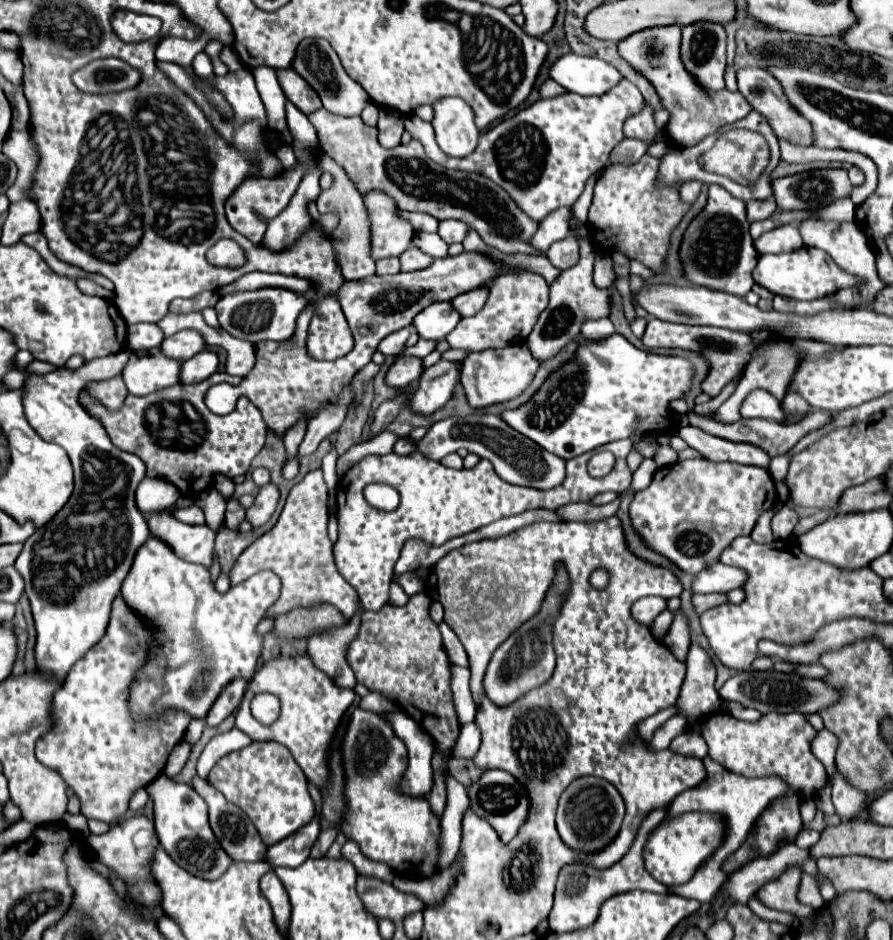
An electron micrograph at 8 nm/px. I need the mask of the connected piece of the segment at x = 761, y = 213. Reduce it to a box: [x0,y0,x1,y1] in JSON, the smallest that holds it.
[747,197,777,223]

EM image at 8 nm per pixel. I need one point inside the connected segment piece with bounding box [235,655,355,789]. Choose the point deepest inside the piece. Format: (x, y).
(307, 735)

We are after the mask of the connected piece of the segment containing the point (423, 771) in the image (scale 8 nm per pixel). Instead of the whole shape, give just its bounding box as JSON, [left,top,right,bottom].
[383,713,433,797]

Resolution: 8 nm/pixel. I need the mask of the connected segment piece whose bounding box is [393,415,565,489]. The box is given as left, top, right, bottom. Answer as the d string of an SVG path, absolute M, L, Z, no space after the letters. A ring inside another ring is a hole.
M497 415L447 417L439 423L435 423L427 431L427 435L417 443L411 439L399 439L393 447L393 453L397 453L397 455L421 453L427 459L441 461L445 455L455 453L461 447L465 447L469 453L475 453L483 459L489 459L493 463L497 475L511 485L525 485L525 487L535 487L535 489L553 489L565 479L565 459L541 449L535 441L517 433L513 427L509 427ZM479 421L481 421L481 425L479 425Z

